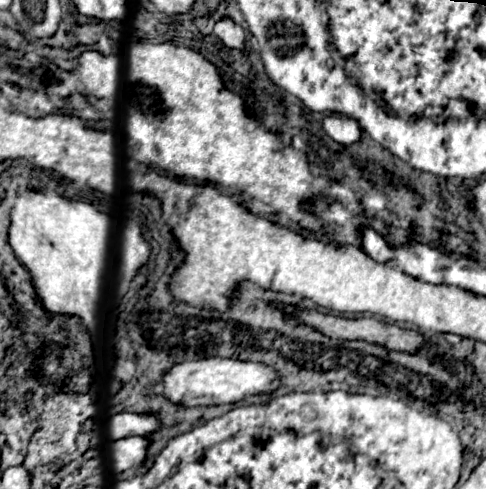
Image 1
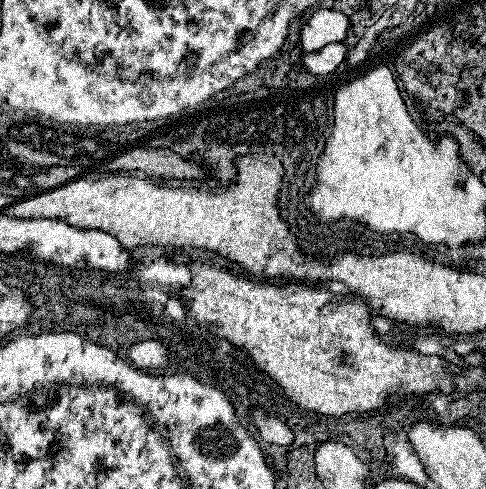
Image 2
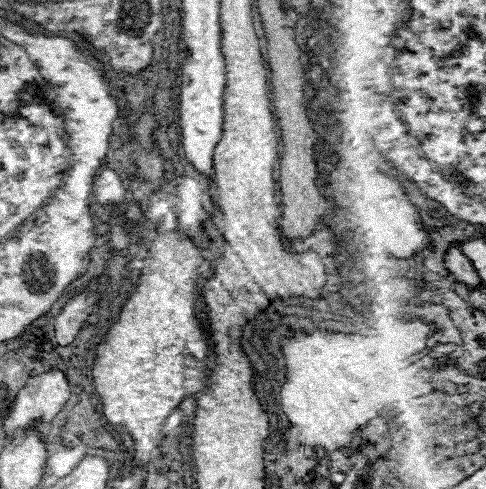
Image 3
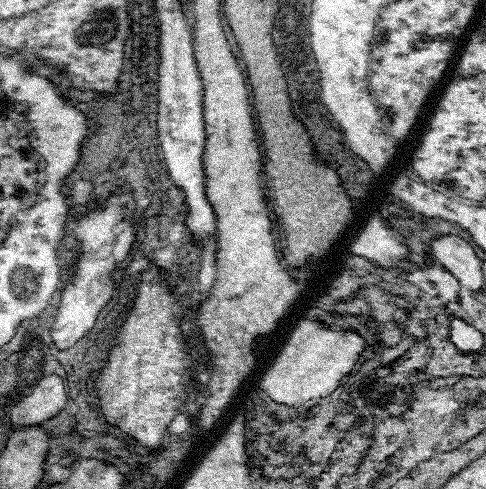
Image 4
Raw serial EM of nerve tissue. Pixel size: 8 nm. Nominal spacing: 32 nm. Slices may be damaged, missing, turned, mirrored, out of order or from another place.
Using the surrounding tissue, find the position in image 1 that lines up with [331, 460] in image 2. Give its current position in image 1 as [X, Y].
[181, 4]

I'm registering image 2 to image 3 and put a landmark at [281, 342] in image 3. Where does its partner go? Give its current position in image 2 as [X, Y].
[328, 213]

